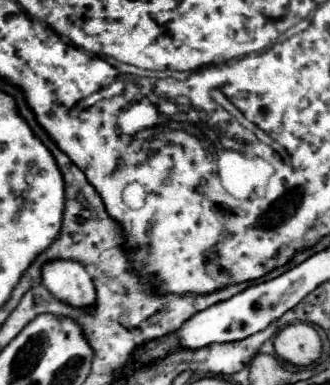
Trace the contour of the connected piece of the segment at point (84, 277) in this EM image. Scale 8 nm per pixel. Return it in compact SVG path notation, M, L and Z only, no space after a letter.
M45 263L43 285L55 299L71 307L93 309L95 305L93 277L81 263Z

